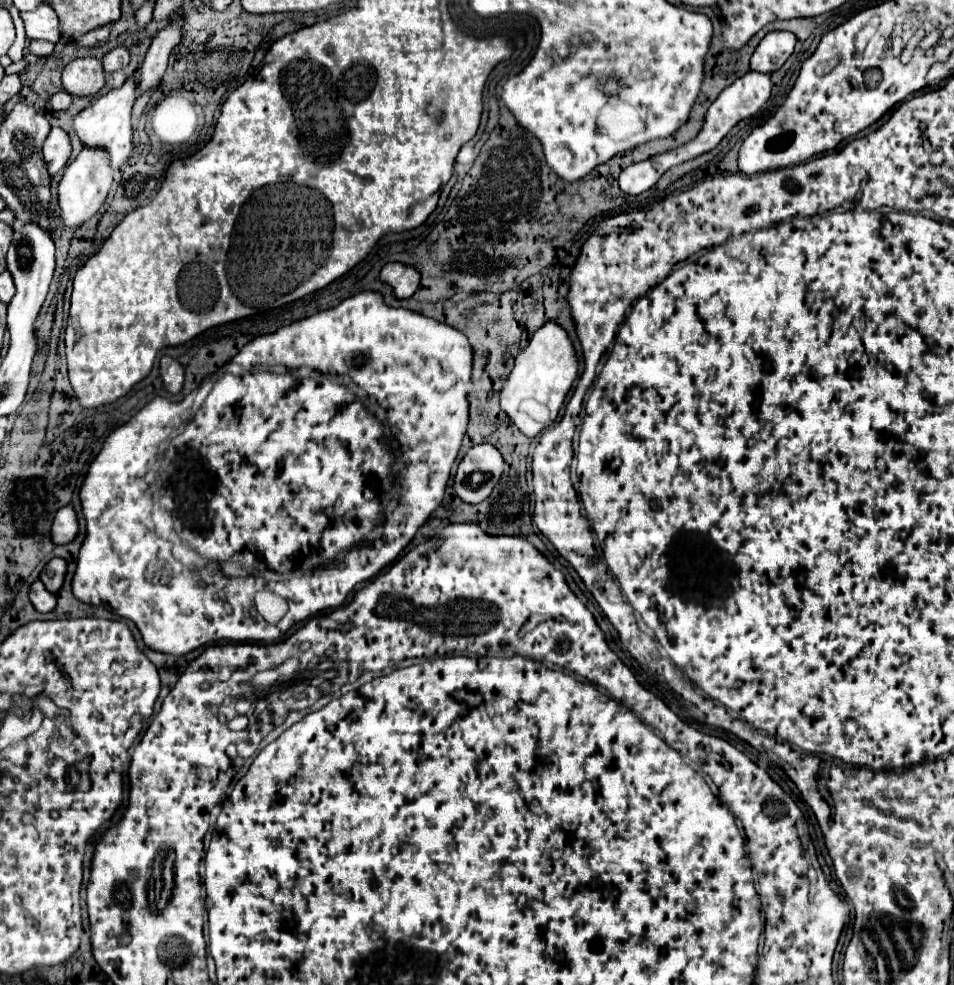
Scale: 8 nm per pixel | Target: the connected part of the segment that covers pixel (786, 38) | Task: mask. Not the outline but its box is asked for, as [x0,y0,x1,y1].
[750,32,796,74]

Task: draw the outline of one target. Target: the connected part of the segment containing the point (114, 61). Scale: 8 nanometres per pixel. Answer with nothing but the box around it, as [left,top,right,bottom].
[102,48,130,74]

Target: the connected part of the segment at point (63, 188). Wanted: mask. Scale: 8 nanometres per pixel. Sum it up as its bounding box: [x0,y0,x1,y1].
[58,148,112,228]

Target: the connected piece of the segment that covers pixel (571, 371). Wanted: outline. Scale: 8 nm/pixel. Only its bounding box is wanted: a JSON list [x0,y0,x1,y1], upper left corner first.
[500,324,578,438]

